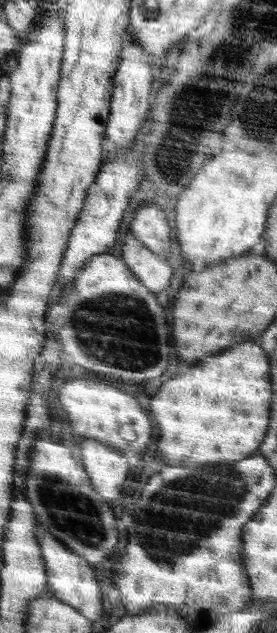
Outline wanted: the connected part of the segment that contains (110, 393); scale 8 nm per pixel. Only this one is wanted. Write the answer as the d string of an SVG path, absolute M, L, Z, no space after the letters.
M69 379L62 383L56 397L69 417L69 424L75 435L98 440L126 456L133 454L137 458L143 456L143 452L147 450L147 442L153 440L155 428L139 402L113 386L91 380Z

